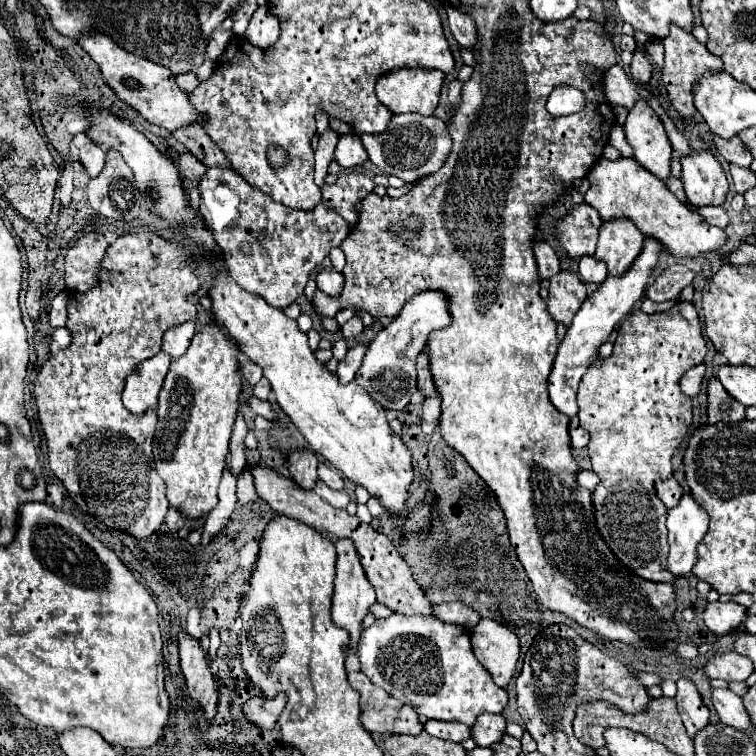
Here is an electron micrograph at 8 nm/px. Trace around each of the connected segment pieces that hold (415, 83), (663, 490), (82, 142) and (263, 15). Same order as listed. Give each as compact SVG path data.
M397 68L385 72L377 78L377 98L383 102L391 112L419 112L423 116L431 116L439 104L441 86L445 82L445 74L441 70L427 70L427 68Z
M671 476L671 478L661 480L661 482L657 484L657 494L659 494L659 498L663 500L663 504L665 504L667 508L673 508L673 506L679 502L679 498L681 498L683 488L681 488L681 484Z
M75 134L73 144L79 150L79 162L85 166L87 174L91 178L95 178L99 174L99 170L105 166L105 152L101 150L99 144L91 142L87 134Z
M259 6L251 20L249 20L249 26L247 26L247 32L245 32L245 38L261 48L261 50L269 50L277 38L279 38L279 20L269 12L267 6Z

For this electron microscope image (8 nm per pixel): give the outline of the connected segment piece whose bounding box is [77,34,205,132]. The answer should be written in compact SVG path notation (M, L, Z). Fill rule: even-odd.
M93 34L93 36L81 38L77 42L99 64L105 82L115 90L119 100L123 100L125 104L135 108L145 120L149 120L151 124L157 124L161 128L167 128L171 132L175 132L183 126L191 126L191 124L203 126L203 122L205 122L203 114L197 112L197 108L191 104L189 94L181 92L181 88L175 82L175 74L169 68L149 62L145 58L137 58L135 54L129 54L129 52L121 50L117 44L113 44L111 38L101 38L101 34Z

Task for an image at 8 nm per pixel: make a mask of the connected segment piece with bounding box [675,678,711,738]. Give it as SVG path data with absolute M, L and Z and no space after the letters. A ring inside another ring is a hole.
M679 678L677 680L677 710L683 718L683 724L687 728L687 734L693 738L701 728L709 724L709 708L703 704L701 694L697 686L691 682L691 678Z

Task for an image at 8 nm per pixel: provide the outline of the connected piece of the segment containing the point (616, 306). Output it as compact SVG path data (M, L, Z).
M645 238L643 240L643 250L641 254L637 256L637 260L631 264L631 268L627 272L623 272L621 276L607 276L603 284L597 286L595 292L591 292L587 296L587 300L583 302L583 306L579 308L579 312L575 314L571 326L567 328L567 334L565 338L561 340L561 346L559 346L559 352L557 352L557 358L553 362L553 370L549 374L549 398L553 402L553 406L567 414L569 418L573 418L577 414L577 386L579 386L579 380L581 376L585 374L587 366L591 366L597 356L599 356L599 346L603 342L607 342L611 330L625 318L631 314L633 310L633 304L645 296L645 288L647 288L647 280L661 256L661 250L663 250L663 244L657 242L655 238Z

